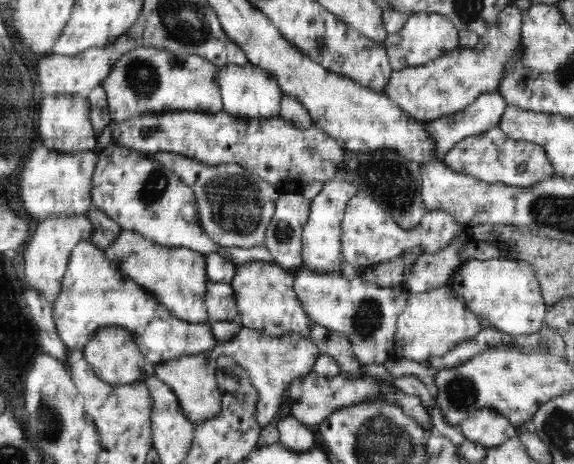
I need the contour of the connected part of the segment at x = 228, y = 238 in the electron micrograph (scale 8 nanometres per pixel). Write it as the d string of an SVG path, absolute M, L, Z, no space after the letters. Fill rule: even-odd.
M164 150L150 153L148 157L173 170L192 187L201 225L218 246L249 249L264 245L266 227L271 222L276 201L281 195L272 184L240 165L208 166L196 159Z

